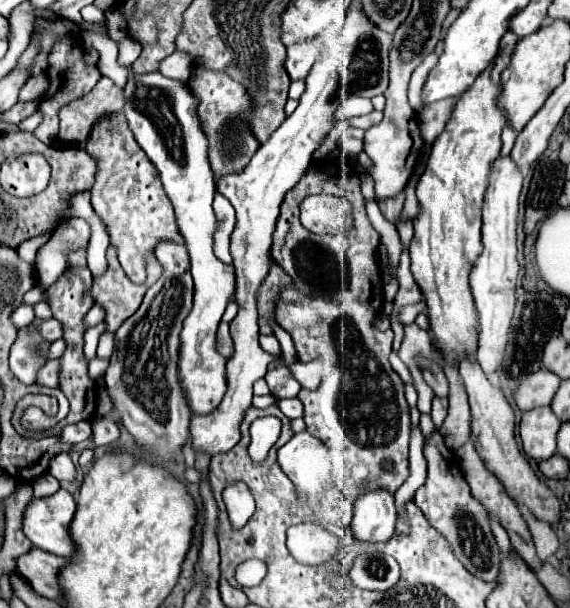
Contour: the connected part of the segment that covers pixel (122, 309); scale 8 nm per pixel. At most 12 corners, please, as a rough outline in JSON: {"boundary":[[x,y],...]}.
{"boundary":[[108,248],[108,270],[92,280],[92,298],[116,332],[138,310],[146,290],[162,276],[156,256],[148,278],[134,284]]}

